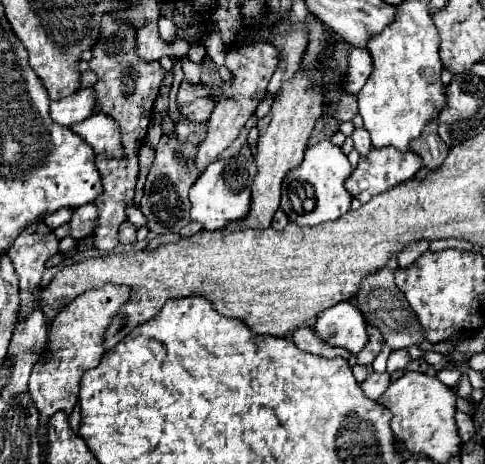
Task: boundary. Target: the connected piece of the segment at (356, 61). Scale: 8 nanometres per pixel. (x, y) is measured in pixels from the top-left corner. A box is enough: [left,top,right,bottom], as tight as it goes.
[346,48,372,94]

